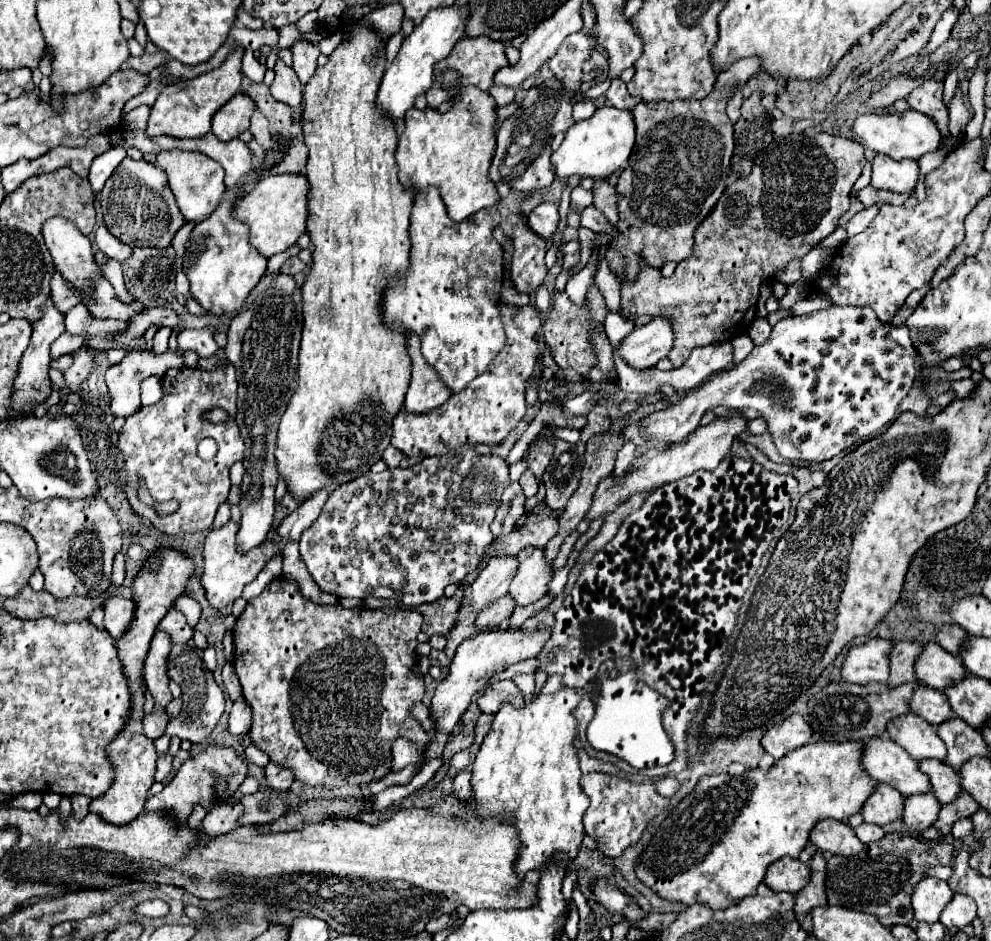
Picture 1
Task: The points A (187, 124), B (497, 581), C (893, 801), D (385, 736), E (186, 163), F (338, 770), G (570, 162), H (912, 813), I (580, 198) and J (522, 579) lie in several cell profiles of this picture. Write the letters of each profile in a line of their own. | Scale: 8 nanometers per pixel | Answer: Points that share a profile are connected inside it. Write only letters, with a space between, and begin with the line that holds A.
A
B
C
D F
E
G
H
I
J

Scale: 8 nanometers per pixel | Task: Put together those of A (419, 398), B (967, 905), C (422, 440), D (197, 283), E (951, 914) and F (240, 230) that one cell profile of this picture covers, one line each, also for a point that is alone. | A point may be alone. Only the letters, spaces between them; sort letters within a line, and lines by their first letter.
A
B E
C
D F

